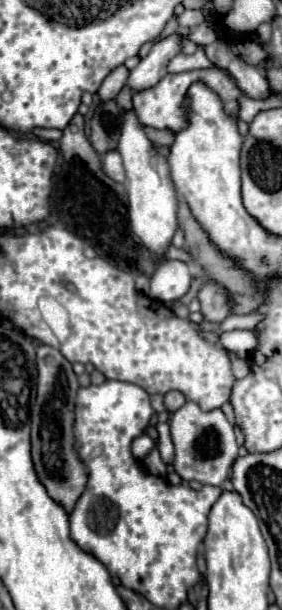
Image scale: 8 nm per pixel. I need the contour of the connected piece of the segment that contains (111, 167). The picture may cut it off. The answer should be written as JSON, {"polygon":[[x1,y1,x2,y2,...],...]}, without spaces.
{"polygon":[[111,149,111,151,103,153,101,161,103,161,103,171,107,173,107,177,111,177,113,181,119,181,119,183,125,181,123,163,121,163,121,157,119,157,119,151,117,149]]}

